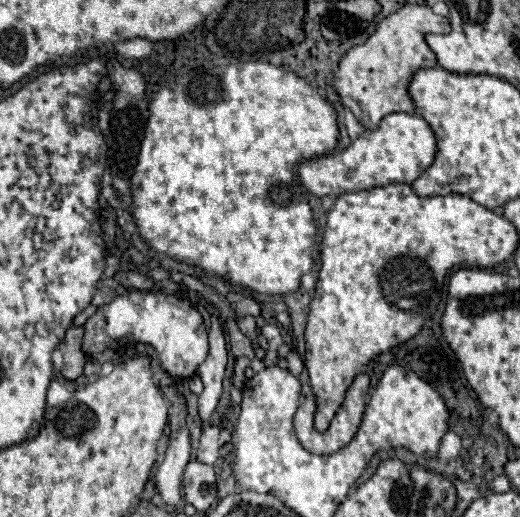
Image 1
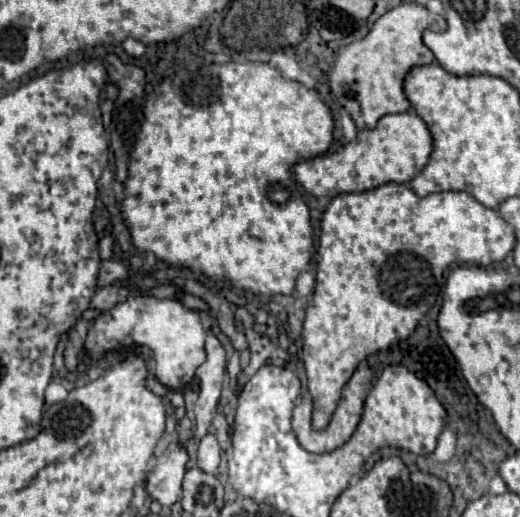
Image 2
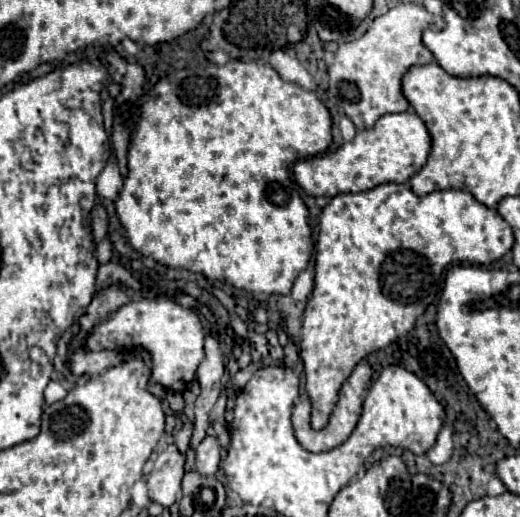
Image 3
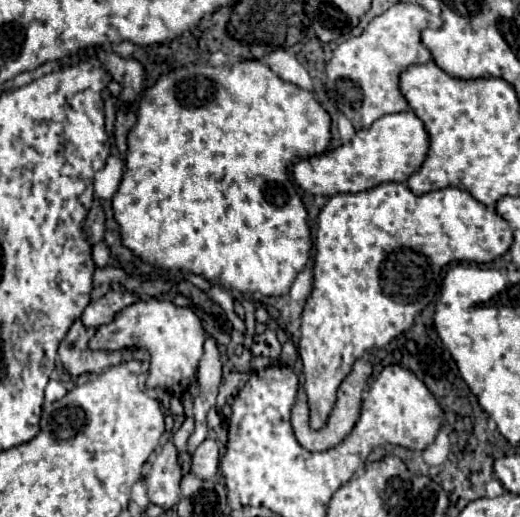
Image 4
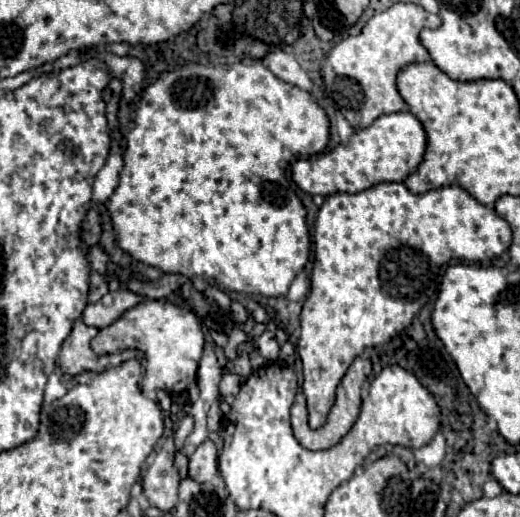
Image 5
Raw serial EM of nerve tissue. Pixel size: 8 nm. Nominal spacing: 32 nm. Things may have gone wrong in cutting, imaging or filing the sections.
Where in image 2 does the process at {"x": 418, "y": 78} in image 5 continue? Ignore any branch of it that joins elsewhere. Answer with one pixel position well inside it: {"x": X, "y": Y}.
{"x": 482, "y": 145}

